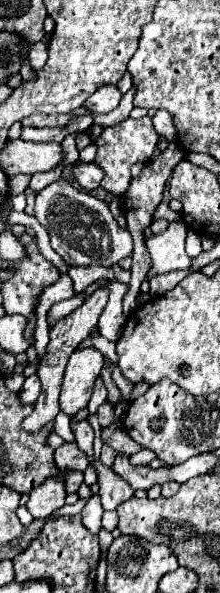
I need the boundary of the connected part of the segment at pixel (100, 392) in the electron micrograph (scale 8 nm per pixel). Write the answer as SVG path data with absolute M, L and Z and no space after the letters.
M97 379L95 389L93 389L93 395L91 395L91 399L89 399L89 413L95 415L95 413L97 413L97 407L99 407L105 399L107 399L107 389L105 389L103 381Z

